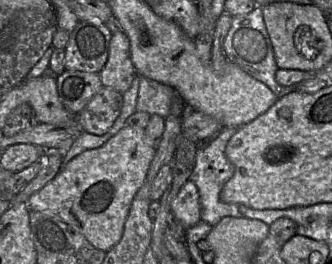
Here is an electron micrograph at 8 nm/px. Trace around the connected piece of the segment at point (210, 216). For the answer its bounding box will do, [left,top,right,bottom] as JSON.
[190,128,243,227]

